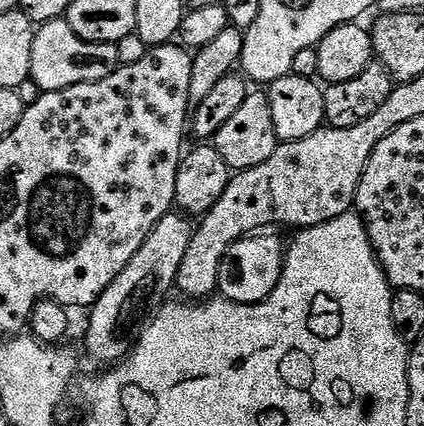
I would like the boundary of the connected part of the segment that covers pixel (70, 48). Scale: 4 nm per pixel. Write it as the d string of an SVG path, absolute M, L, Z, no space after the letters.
M63 18L42 23L36 29L30 81L36 82L40 91L64 90L73 88L73 84L105 80L105 76L109 76L119 67L116 43L81 40L81 36L77 36L77 32L73 32L73 28L69 28L69 24Z

